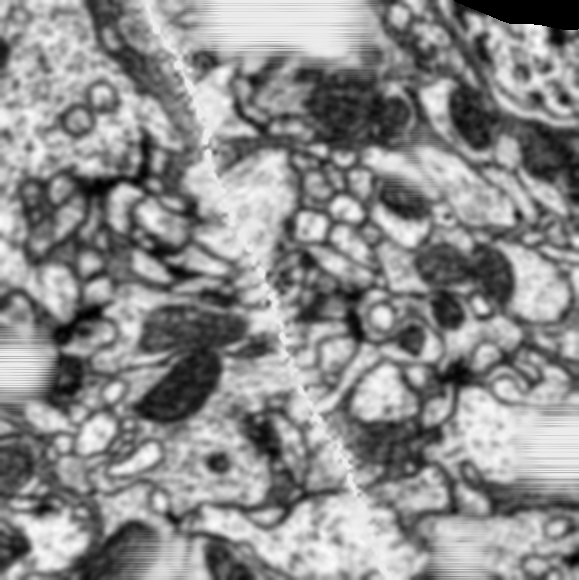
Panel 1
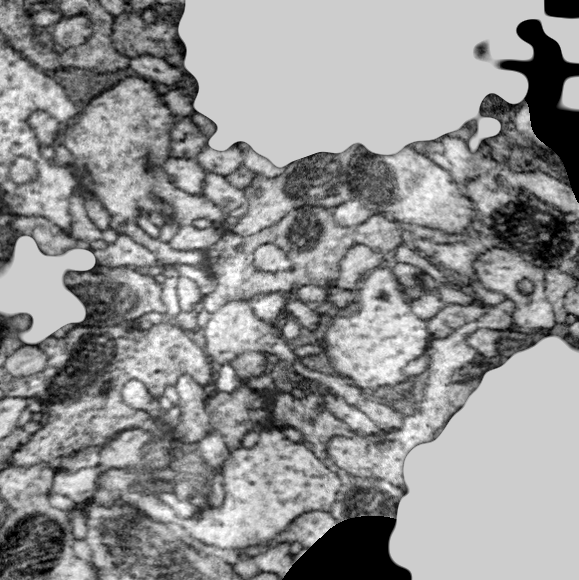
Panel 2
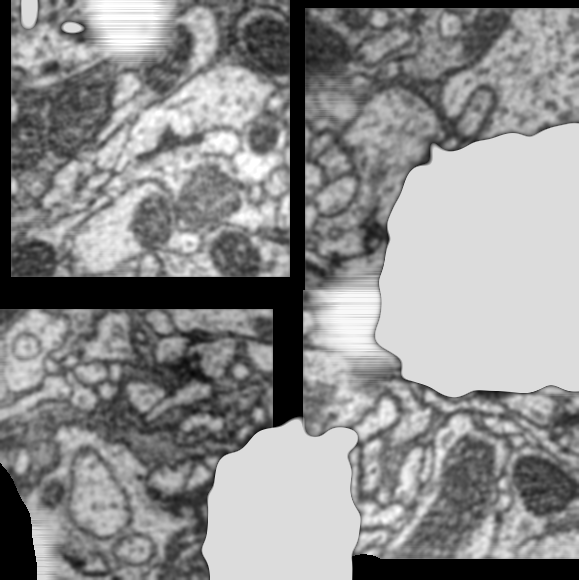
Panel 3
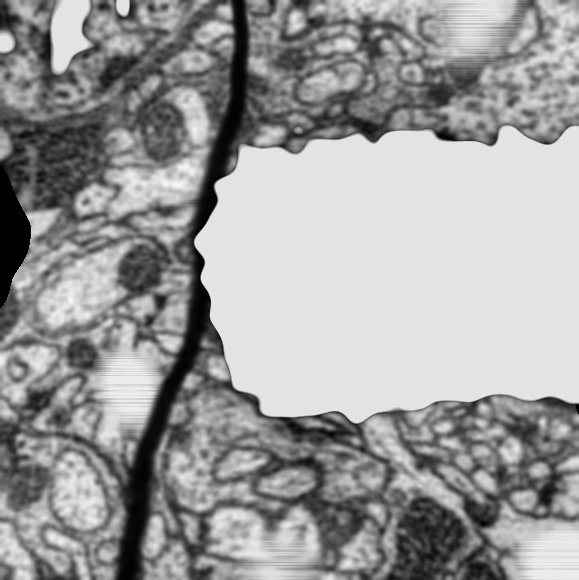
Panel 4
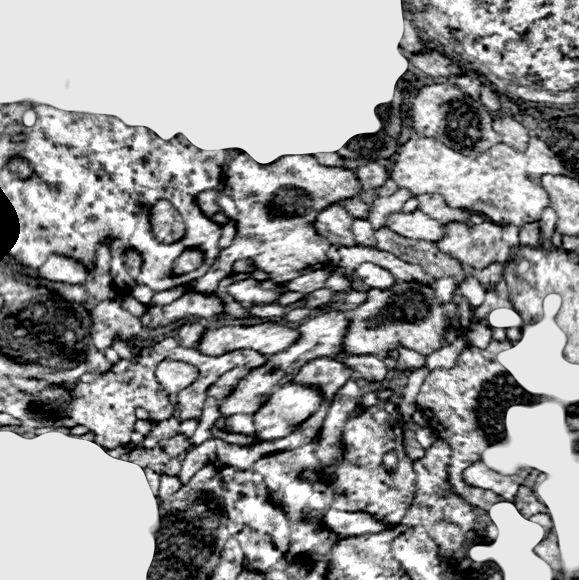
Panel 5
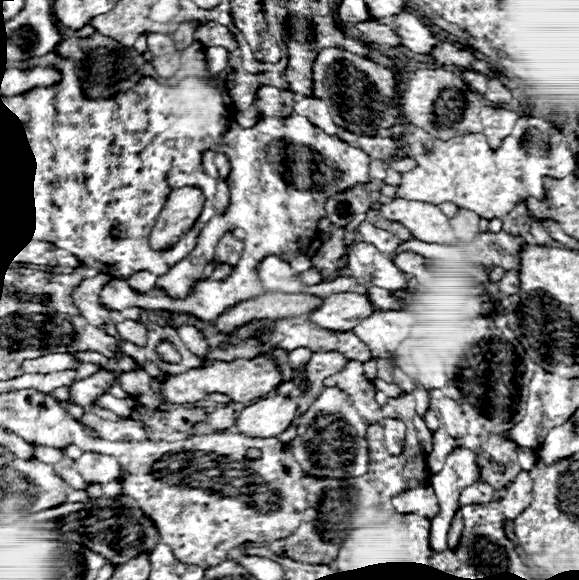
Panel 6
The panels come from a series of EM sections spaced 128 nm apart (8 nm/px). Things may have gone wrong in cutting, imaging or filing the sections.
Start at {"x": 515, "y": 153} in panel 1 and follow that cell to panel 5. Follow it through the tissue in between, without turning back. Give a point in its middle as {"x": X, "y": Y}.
{"x": 513, "y": 134}

